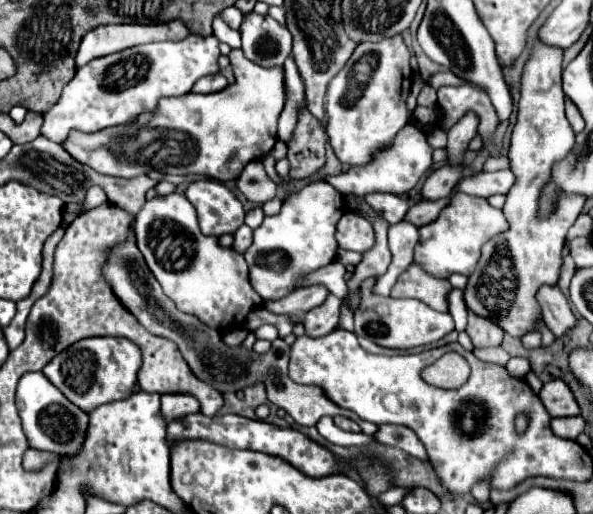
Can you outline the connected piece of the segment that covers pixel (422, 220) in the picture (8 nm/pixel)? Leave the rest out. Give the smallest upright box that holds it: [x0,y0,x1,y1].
[405,199,449,227]

